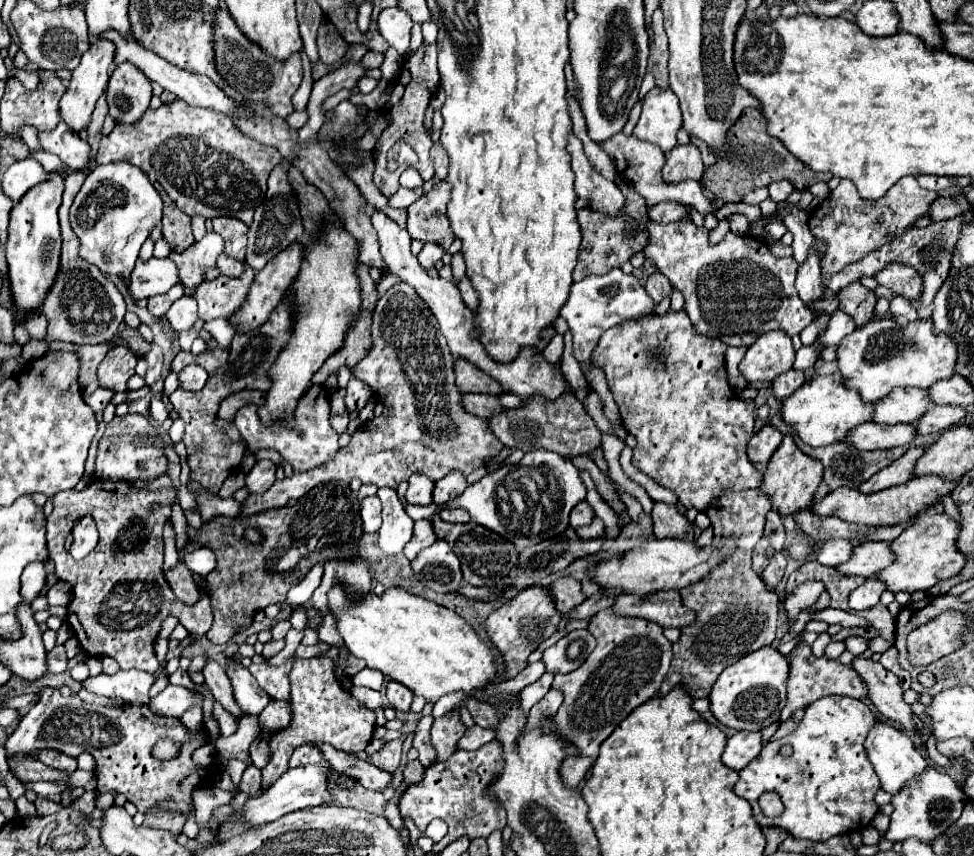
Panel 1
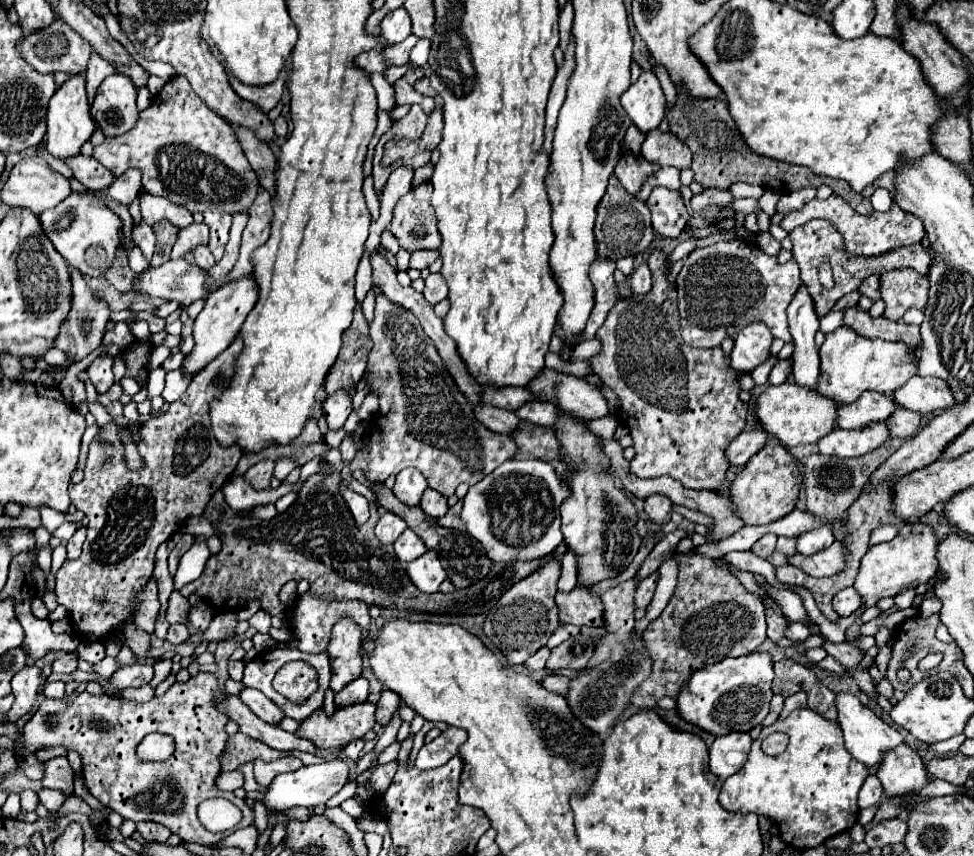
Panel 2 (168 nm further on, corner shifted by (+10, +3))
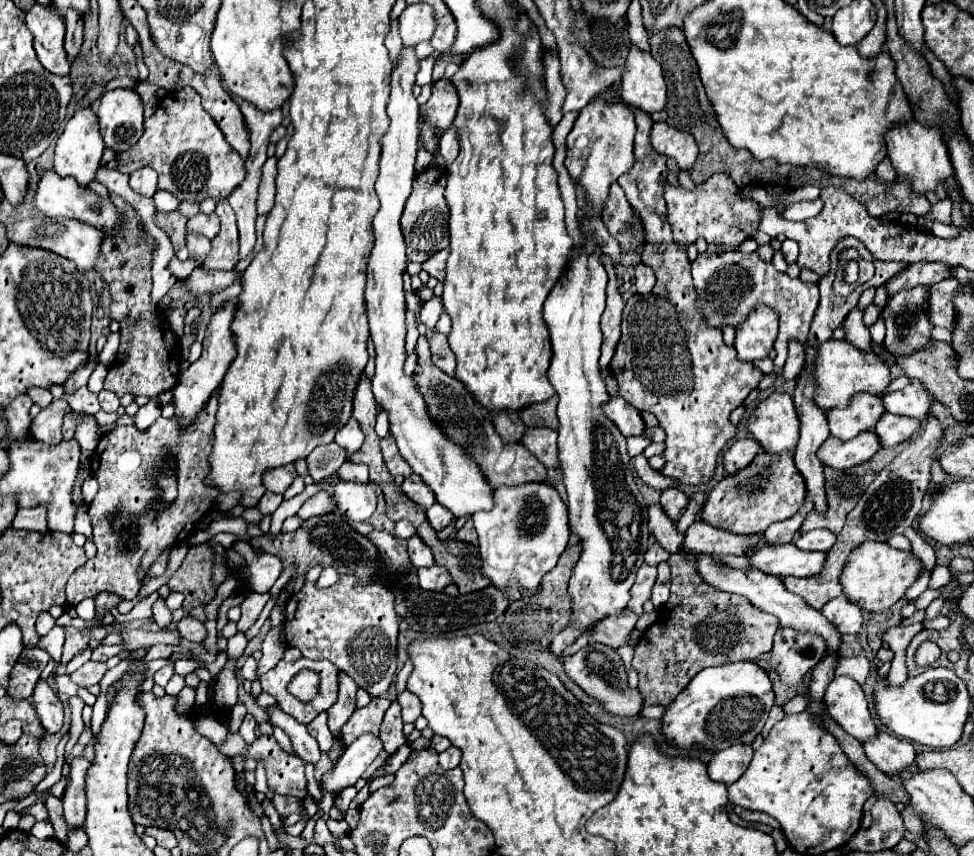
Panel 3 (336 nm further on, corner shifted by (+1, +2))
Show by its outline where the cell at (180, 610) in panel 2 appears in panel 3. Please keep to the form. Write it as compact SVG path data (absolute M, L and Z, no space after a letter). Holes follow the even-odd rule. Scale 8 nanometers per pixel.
M191 615L177 621L177 629L179 629L181 637L185 637L193 643L203 643L203 639L207 637L207 629L203 627L203 621L199 621L197 617L191 617Z

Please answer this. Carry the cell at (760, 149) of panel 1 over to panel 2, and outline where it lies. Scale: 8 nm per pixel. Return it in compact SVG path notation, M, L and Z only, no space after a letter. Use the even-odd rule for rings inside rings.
M680 84L676 86L676 104L668 110L666 120L670 122L670 132L676 134L684 144L690 146L694 158L692 158L692 170L694 170L694 180L700 182L706 188L720 188L726 190L734 182L748 182L748 184L758 184L764 186L772 192L786 194L792 190L802 190L802 188L818 188L820 184L828 184L836 196L850 198L850 186L842 180L832 180L826 176L816 176L810 172L806 166L794 166L794 164L784 164L778 160L770 160L764 156L754 156L740 140L738 130L734 128L734 120L726 108L726 100L716 100L716 98L692 98L686 94L686 88Z

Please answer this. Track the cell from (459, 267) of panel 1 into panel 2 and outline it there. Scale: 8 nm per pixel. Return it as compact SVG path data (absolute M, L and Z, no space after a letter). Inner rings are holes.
M430 274L426 280L424 280L424 300L430 304L430 306L436 306L440 300L446 298L446 282L442 280L440 274Z

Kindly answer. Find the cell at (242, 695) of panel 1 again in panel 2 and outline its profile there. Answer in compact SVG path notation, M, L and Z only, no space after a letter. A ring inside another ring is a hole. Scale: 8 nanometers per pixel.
M254 688L242 690L240 700L246 702L246 706L248 706L260 720L264 720L266 724L278 726L278 724L282 722L282 718L284 718L284 712L282 712L268 696L264 696L262 692L258 692L258 690L254 690Z

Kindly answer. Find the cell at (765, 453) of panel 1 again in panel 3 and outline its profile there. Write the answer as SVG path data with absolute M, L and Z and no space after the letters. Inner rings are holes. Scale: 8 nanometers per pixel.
M739 439L739 441L735 441L729 447L729 451L725 453L725 457L723 457L723 465L725 465L727 473L737 473L739 469L747 467L757 457L759 451L761 451L761 445L755 439Z

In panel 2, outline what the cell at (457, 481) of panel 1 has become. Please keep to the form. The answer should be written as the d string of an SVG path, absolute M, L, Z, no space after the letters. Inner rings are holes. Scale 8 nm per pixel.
M430 488L424 492L424 496L422 496L422 500L420 500L420 508L422 508L428 516L432 516L432 518L440 518L440 516L444 516L444 514L448 512L446 498L444 498L442 494L430 490Z

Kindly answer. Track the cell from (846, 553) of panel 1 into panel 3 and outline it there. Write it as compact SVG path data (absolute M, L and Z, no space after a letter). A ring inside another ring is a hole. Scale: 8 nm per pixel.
M813 529L809 533L803 533L795 545L799 549L805 549L805 551L829 551L835 543L837 535L831 533L829 529Z

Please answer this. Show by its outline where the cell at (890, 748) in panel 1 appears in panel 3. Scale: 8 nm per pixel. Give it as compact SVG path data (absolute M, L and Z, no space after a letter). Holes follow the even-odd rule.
M835 677L827 687L823 703L829 715L857 741L867 743L871 737L877 737L879 729L869 713L867 697L851 677Z

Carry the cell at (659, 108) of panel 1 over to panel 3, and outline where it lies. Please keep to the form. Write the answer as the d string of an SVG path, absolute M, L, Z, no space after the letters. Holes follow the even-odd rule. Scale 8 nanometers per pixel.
M637 47L629 51L625 75L621 79L621 99L647 115L665 109L667 85L663 69L659 69L659 63L651 57L651 53L643 53Z

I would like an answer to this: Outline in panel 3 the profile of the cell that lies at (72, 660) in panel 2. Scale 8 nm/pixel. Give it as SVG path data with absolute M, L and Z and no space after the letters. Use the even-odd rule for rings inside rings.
M87 661L85 665L81 665L77 671L73 671L69 677L73 683L81 685L81 687L91 687L95 683L99 683L105 675L107 667L105 663L99 663L99 661Z

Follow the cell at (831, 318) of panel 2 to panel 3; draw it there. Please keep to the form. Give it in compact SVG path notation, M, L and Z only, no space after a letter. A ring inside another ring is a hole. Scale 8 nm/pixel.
M853 309L847 317L845 317L845 323L843 323L843 331L845 331L845 339L849 339L851 343L855 343L855 347L861 347L861 349L869 349L869 343L871 343L871 337L869 337L869 327L865 327L863 323L863 313L861 309Z

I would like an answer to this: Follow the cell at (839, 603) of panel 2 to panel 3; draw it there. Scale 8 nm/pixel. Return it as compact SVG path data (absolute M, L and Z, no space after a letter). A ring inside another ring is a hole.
M839 595L835 599L831 599L821 613L833 623L837 625L837 629L847 635L847 633L857 633L863 625L863 611L859 609L859 605L847 601L845 595Z

